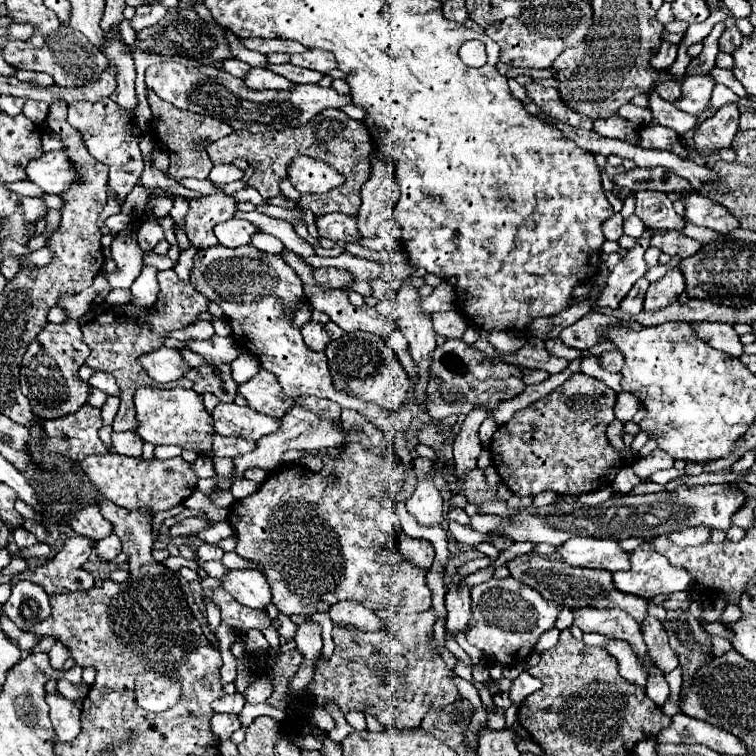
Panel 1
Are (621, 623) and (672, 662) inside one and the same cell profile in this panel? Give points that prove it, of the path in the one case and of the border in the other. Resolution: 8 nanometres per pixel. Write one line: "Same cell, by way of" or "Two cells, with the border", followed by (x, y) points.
Two cells, with the border (640, 624), (642, 637), (644, 638), (645, 644), (647, 645), (647, 654), (654, 660), (655, 665)

